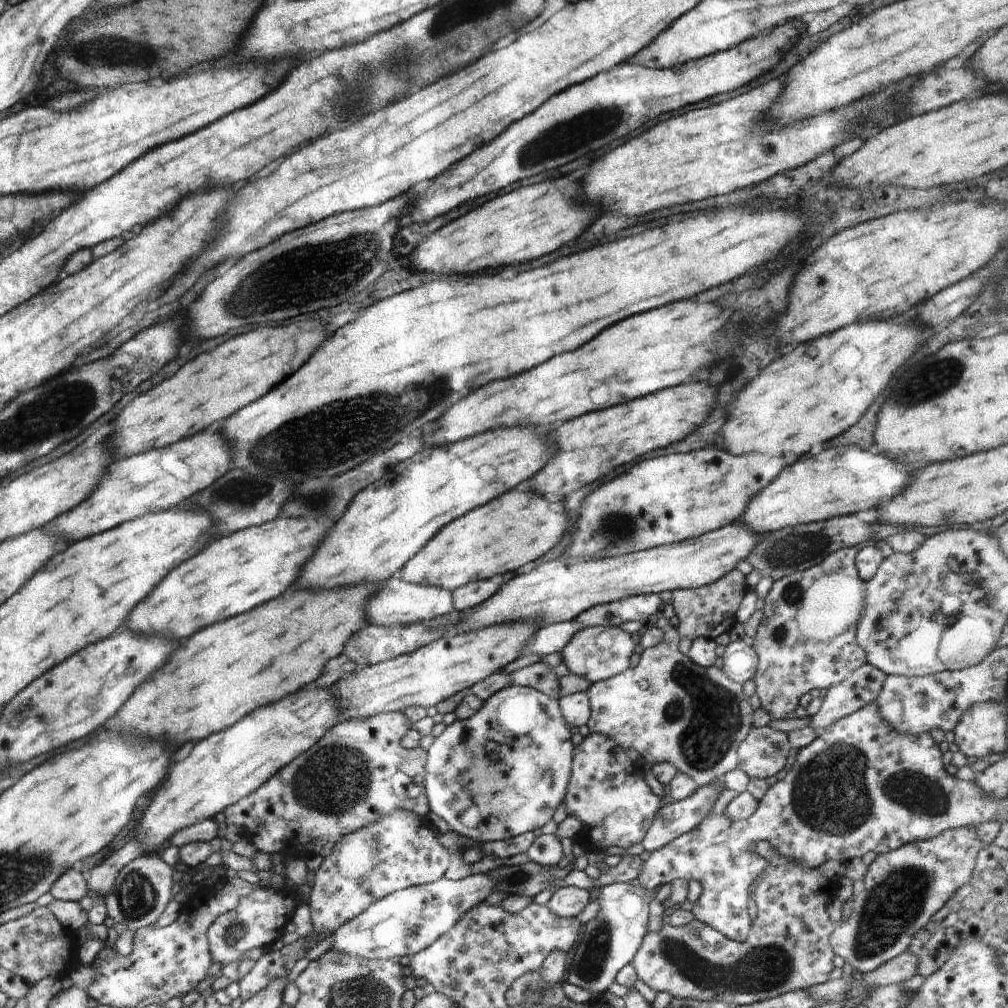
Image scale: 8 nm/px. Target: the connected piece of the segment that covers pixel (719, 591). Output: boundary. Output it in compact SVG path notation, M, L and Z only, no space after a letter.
M737 569L707 586L672 590L671 606L680 620L678 626L675 627L675 632L678 632L680 638L690 638L690 640L699 637L715 639L719 635L729 633L738 623L735 613L738 611L747 590L746 578Z

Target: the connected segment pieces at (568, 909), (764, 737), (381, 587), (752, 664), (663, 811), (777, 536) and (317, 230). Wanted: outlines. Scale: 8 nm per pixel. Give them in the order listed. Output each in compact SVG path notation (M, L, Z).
M568 886L553 892L547 906L554 916L575 918L594 900L594 894L577 887Z
M770 726L752 727L738 746L738 766L749 778L766 779L784 773L787 758L794 753L788 736Z
M396 576L376 585L376 591L366 608L366 613L369 621L373 624L408 626L408 624L433 620L434 618L448 615L453 609L452 592L450 590L445 590L440 586L411 584Z
M742 639L727 644L722 655L723 672L734 682L743 684L754 679L758 658L753 648Z
M712 785L698 787L688 798L662 806L654 814L652 826L640 843L645 850L655 852L678 836L690 832L710 814L720 794L720 790Z
M855 513L835 517L828 521L788 526L761 537L756 550L747 560L752 568L760 573L760 576L770 576L772 580L776 581L792 572L807 570L818 565L830 554L842 548L855 547L872 539L870 525L860 520Z
M413 191L400 194L370 209L334 214L316 224L294 230L268 246L242 256L220 278L210 282L204 292L190 304L188 314L184 316L186 326L190 328L186 328L184 336L186 338L190 336L214 338L248 324L284 322L304 312L338 306L340 302L362 292L382 272L386 272L388 268L386 260L392 254L392 240L405 224L402 218L408 214L408 202L412 193Z

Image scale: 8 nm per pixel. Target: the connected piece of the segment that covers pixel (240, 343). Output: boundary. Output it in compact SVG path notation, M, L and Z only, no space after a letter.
M310 320L310 322L292 322L292 324L276 326L276 328L256 328L222 342L212 352L204 352L196 356L194 360L186 362L172 376L172 380L166 380L160 386L144 392L142 396L136 396L114 419L116 426L114 426L114 433L109 437L108 449L113 452L114 459L132 456L132 454L143 454L152 448L166 448L166 446L174 445L174 442L194 436L201 430L216 429L214 426L220 420L225 421L236 410L258 400L260 396L267 394L284 379L289 378L292 372L296 372L310 358L310 354L326 340L326 336L330 334L328 331L324 332L322 324L318 320Z

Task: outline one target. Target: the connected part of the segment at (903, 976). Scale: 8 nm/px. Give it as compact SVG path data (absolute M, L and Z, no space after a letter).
M908 949L894 959L882 964L877 970L863 974L863 980L868 985L900 984L917 975L916 958Z

